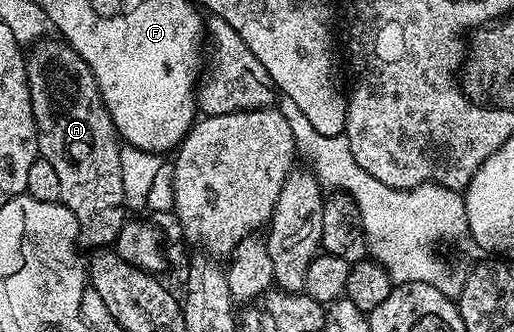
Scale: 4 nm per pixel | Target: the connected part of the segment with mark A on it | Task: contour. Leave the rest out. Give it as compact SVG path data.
M42 40L31 45L25 55L26 83L30 89L32 116L38 133L38 153L41 158L48 160L48 164L52 164L60 180L60 201L70 209L72 216L76 216L78 242L83 247L106 248L116 242L117 234L128 220L124 183L120 176L120 156L124 150L120 145L118 130L112 124L112 116L100 96L96 76L86 61L65 41L50 41Z

